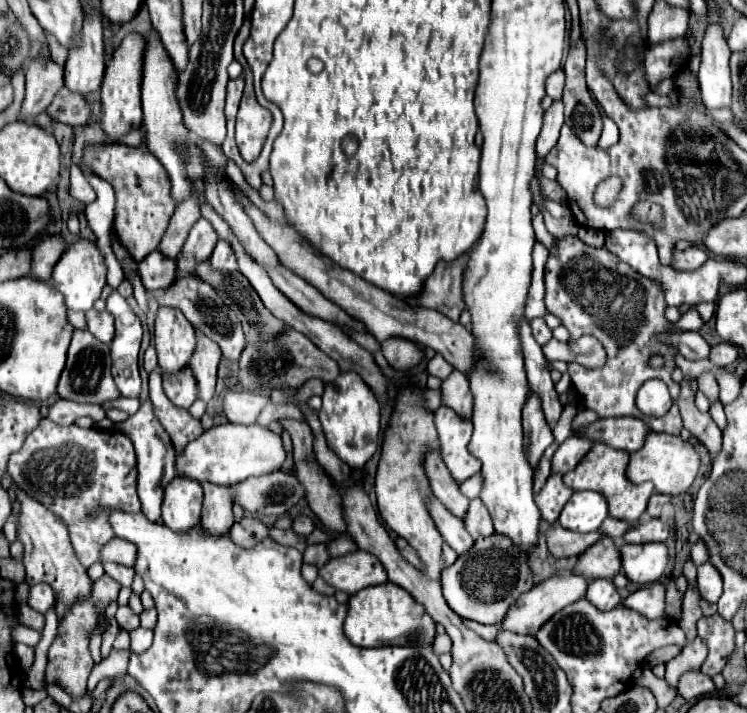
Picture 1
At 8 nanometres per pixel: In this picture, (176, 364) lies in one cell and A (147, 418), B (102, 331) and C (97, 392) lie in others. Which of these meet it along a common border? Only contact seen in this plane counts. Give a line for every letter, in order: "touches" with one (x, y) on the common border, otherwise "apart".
A: apart
B: apart
C: apart

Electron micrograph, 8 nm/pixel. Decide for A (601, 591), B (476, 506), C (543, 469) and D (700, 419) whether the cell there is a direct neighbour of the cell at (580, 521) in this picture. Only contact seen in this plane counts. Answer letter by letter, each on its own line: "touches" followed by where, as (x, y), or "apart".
A: apart
B: apart
C: apart
D: apart

